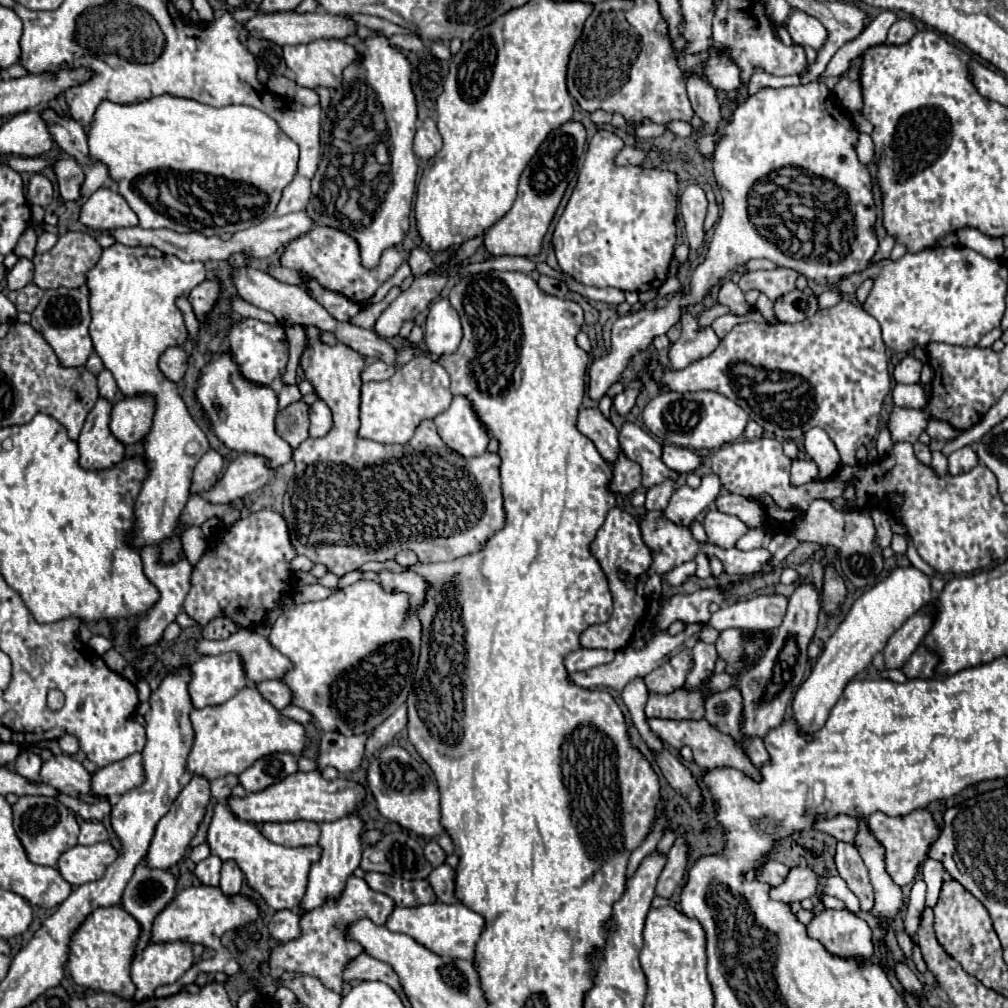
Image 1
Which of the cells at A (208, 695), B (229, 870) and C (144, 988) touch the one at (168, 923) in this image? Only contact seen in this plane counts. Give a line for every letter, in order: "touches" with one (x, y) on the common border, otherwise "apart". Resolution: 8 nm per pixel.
A: apart
B: touches (226, 893)
C: touches (172, 941)

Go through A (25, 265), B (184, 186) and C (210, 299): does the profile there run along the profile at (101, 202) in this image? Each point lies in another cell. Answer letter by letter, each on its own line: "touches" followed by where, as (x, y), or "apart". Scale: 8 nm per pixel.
A: apart
B: touches (127, 202)
C: apart

